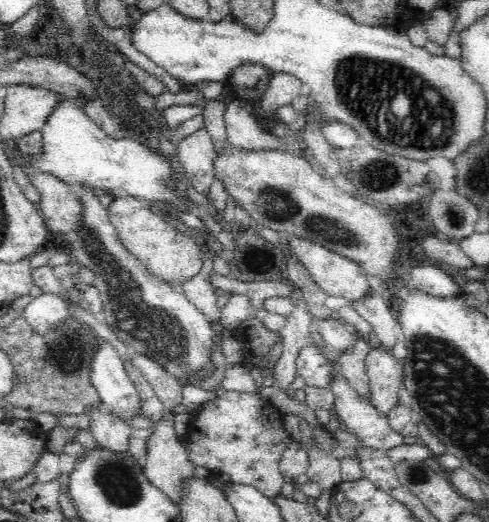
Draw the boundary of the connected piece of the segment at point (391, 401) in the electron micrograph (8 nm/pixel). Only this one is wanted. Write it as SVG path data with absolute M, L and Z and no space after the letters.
M375 343L366 355L365 367L371 386L371 406L386 415L399 405L398 391L405 378L403 360L398 360L389 349Z

